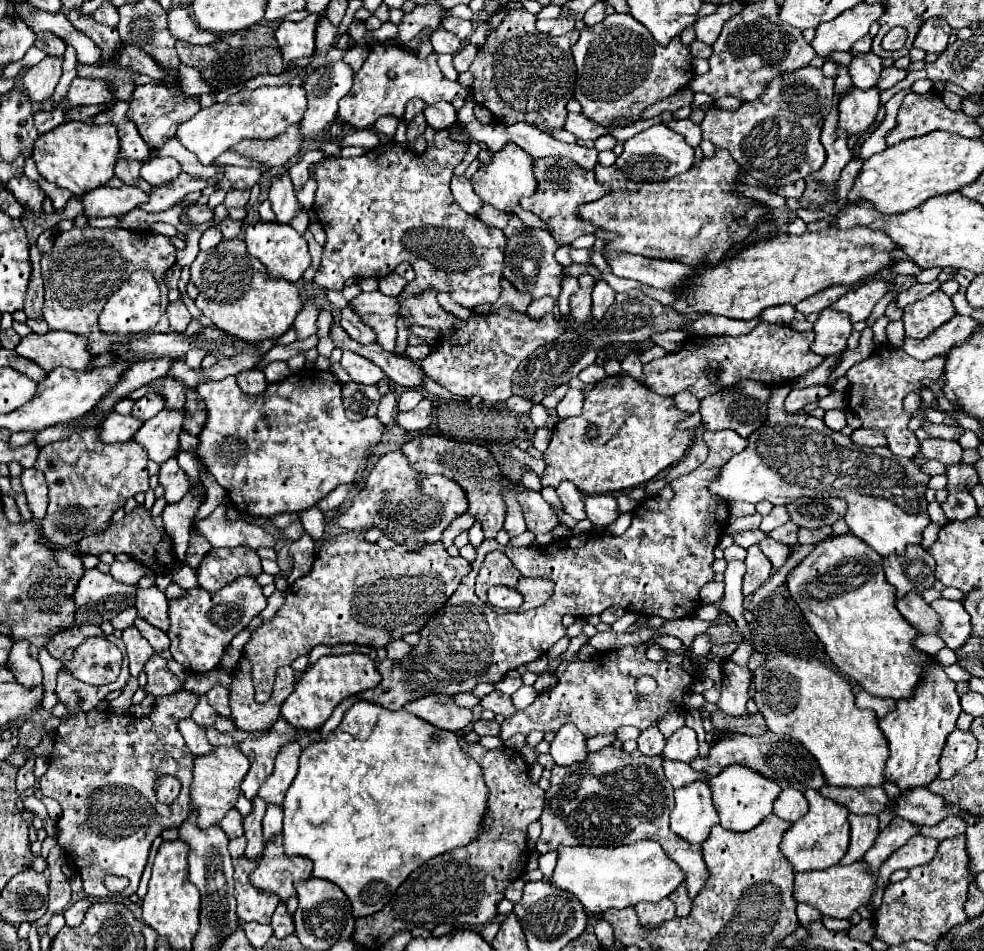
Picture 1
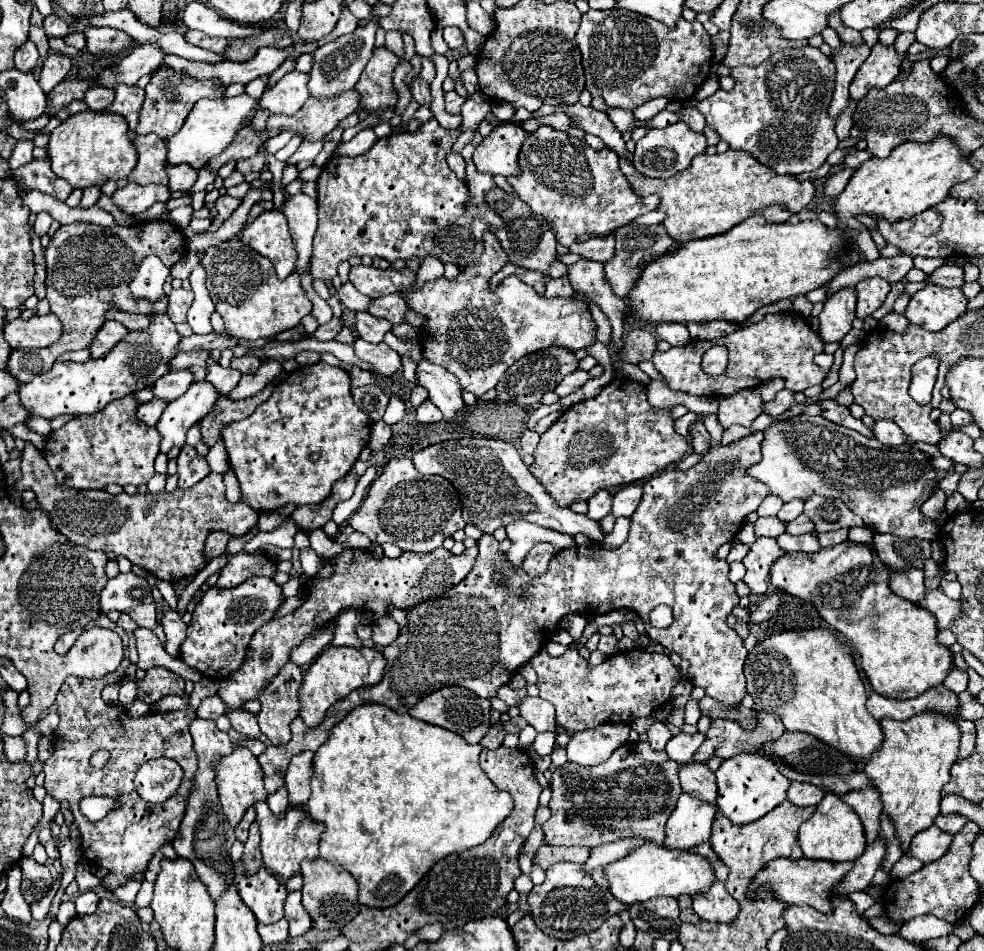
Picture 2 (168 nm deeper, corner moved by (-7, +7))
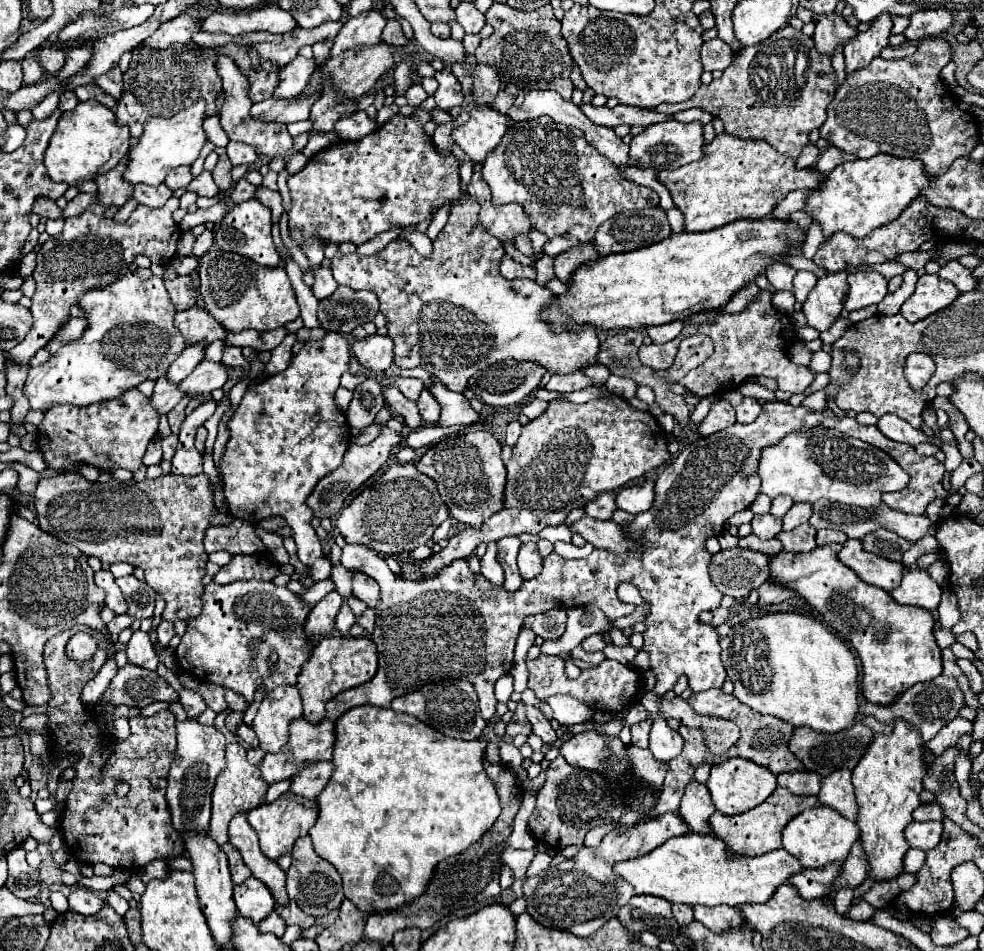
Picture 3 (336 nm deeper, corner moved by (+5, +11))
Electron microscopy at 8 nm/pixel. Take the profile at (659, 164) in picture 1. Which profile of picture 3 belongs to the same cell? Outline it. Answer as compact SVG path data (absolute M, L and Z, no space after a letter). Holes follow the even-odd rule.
M666 120L648 126L642 134L634 136L630 144L630 156L634 156L642 168L654 168L654 170L676 170L684 164L696 162L704 158L704 130L702 122L676 122L676 120Z

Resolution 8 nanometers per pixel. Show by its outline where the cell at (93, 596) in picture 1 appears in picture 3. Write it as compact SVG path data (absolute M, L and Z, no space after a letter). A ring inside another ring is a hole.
M132 574L124 576L124 578L116 578L116 584L124 592L124 600L130 606L136 606L136 612L130 614L130 616L136 616L136 620L152 618L152 614L154 614L154 602L156 602L156 592L148 584L140 582Z

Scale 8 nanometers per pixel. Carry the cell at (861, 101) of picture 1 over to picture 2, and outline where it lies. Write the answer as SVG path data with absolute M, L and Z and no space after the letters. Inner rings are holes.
M878 42L856 72L850 84L850 98L860 102L872 88L886 88L898 76L900 62L902 56L894 48L886 48Z

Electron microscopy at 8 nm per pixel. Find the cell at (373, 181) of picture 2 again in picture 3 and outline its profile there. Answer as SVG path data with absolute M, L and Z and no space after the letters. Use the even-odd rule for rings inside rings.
M418 110L412 118L394 116L382 128L364 136L356 142L338 142L332 144L310 158L310 162L298 172L288 178L288 188L292 194L292 208L290 216L290 232L302 246L306 236L314 236L320 240L330 240L336 244L354 242L356 246L364 244L372 236L386 232L394 226L412 226L428 218L432 208L440 208L446 202L458 200L460 194L460 176L458 166L460 162L452 158L440 158L434 152L434 144L430 136L424 134L422 126L432 116L430 112Z

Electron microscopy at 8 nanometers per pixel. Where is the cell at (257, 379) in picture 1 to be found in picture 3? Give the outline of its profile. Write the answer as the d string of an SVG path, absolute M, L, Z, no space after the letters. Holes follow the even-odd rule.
M226 344L224 346L224 356L222 356L222 362L224 364L230 364L230 366L240 366L240 368L248 368L248 362L246 358L242 356L240 348L238 346L232 346L232 344Z

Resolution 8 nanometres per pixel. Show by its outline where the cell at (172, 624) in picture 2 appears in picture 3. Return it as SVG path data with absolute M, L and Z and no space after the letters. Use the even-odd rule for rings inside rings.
M162 620L162 624L158 626L156 634L158 634L158 642L166 648L166 646L168 646L168 642L170 642L170 638L174 636L174 624L170 624L170 622Z

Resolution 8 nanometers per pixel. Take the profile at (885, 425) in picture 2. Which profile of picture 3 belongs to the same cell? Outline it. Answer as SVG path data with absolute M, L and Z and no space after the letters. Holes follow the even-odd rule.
M886 414L886 416L882 416L876 426L878 426L880 432L886 434L890 440L904 442L904 444L910 444L910 446L934 444L934 446L942 448L942 440L940 440L938 436L928 436L926 432L910 426L906 420L898 418L896 414Z

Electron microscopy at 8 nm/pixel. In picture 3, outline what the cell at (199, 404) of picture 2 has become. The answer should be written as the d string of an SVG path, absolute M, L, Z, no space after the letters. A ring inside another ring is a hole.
M202 360L202 364L186 380L180 382L180 388L186 394L194 394L198 398L202 394L210 394L216 388L222 388L228 378L230 376L228 376L228 366L226 364Z

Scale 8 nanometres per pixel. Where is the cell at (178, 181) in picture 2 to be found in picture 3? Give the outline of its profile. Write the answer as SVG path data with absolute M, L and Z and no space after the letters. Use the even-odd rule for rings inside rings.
M178 166L174 170L168 172L166 176L166 186L172 188L172 190L178 190L178 188L186 188L192 180L192 172L190 172L190 166Z

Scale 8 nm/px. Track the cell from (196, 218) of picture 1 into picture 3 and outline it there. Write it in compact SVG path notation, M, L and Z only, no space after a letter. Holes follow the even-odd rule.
M242 178L240 182L236 182L236 186L232 188L230 192L230 202L242 202L242 200L248 200L248 198L254 198L256 196L256 186L252 186L246 178Z

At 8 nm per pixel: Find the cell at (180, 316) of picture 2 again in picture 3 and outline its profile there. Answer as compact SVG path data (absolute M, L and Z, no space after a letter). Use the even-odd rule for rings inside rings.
M178 276L174 280L164 280L164 286L170 292L170 298L174 300L178 310L190 308L198 298L198 290L190 282L190 276Z

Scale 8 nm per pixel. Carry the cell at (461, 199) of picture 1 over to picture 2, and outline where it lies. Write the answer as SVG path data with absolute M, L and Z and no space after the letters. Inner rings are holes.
M448 152L448 156L446 156L446 160L448 160L448 164L450 164L450 168L456 172L456 176L458 176L458 180L462 180L462 182L466 182L466 172L464 172L464 166L466 166L466 162L464 162L464 158L460 156L460 154L454 154L454 152Z

